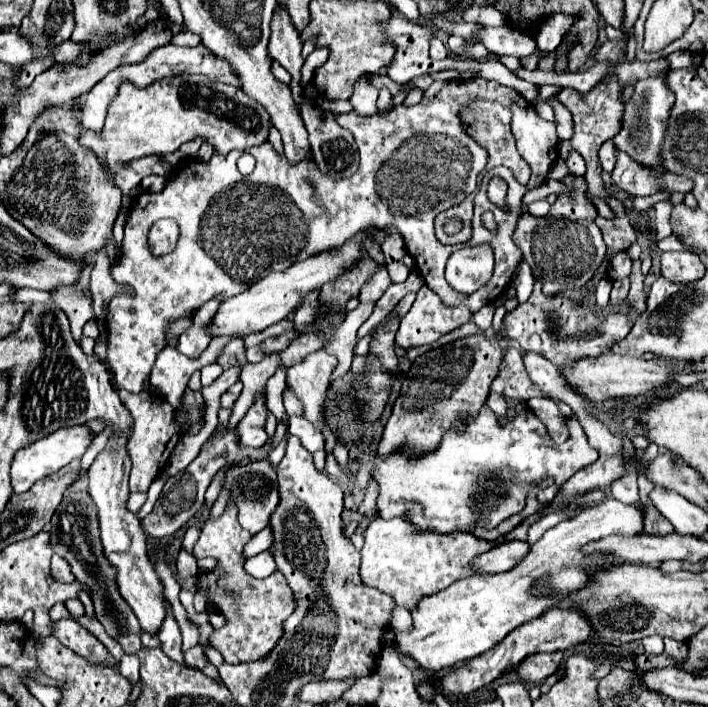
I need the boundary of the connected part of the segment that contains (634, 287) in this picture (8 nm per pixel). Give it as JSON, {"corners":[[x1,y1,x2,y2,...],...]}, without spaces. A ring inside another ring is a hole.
{"corners":[[633,261,633,269,629,275,631,289,629,289,629,307,635,313,645,311,645,293,643,293,643,275,641,275,641,261]]}

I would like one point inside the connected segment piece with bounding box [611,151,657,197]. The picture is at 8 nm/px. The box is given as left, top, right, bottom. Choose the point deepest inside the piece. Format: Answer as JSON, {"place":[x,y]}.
{"place":[628,175]}

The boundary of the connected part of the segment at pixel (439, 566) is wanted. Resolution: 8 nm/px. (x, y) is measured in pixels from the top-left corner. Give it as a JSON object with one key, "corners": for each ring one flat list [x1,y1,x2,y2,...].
{"corners":[[375,517,365,531,365,545,361,549,361,581,367,587,375,587,395,599,399,607,409,611,415,609,417,601,447,589,451,583,471,575,471,559,489,551,495,543,489,543,473,533,457,535,433,535,415,533,403,519,381,519]]}

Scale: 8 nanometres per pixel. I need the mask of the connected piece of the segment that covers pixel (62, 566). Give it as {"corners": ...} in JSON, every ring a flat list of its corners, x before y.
{"corners":[[56,554,51,559,51,575,55,581,63,584,72,583,75,580,70,565]]}

